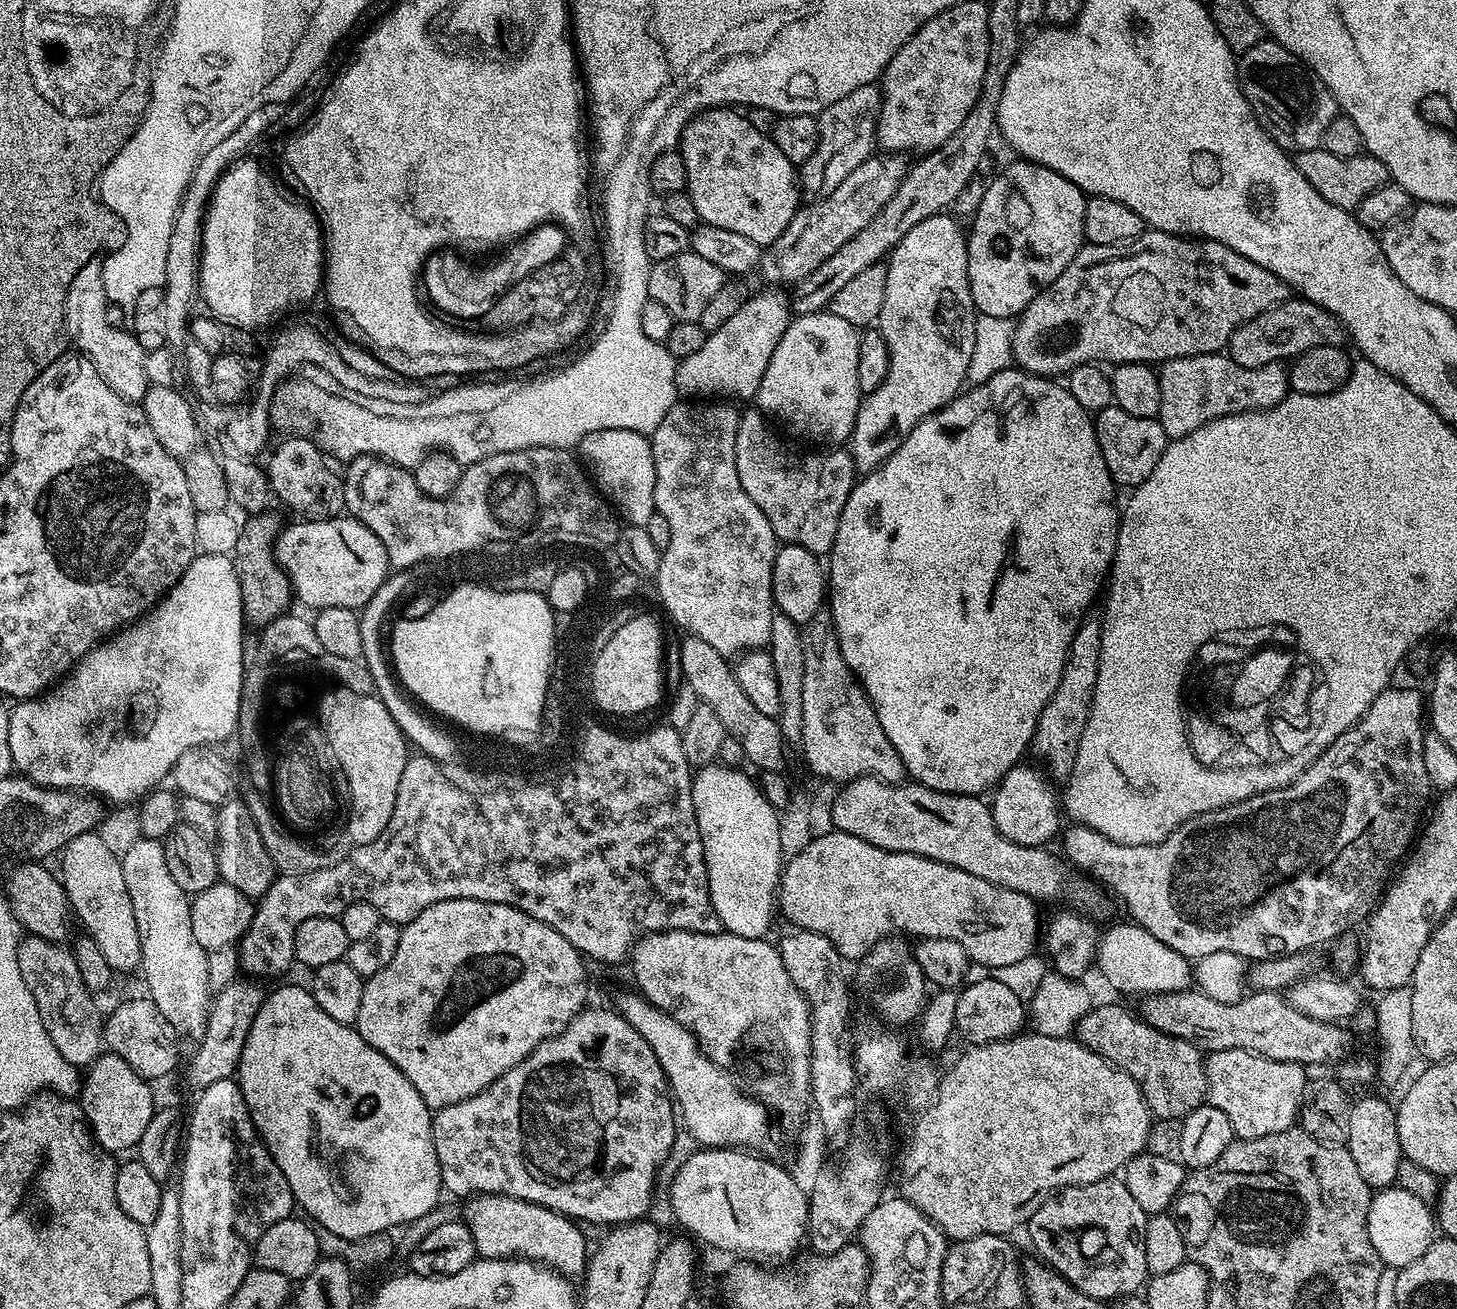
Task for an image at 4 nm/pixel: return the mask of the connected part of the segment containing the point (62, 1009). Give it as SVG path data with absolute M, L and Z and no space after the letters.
M31 934L25 935L18 946L18 970L22 970L22 982L26 982L26 990L34 994L42 1026L46 1026L46 1034L50 1034L50 1042L58 1046L58 1054L62 1054L62 1058L66 1058L66 1062L70 1062L74 1068L87 1069L101 1055L105 1017L102 1012L100 1016L100 1008L96 1005L97 997L86 986L86 982L82 982L82 973L78 970L78 962L74 962L71 951L64 944L55 944Z

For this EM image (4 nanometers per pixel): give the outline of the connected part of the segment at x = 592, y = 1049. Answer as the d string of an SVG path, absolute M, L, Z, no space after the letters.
M585 1007L557 1036L543 1040L526 1059L506 1070L506 1074L498 1077L493 1084L462 1102L454 1102L454 1106L439 1109L433 1115L434 1154L438 1154L440 1182L447 1191L449 1188L454 1195L464 1196L463 1198L471 1198L481 1192L518 1198L531 1204L541 1204L544 1208L553 1208L556 1212L585 1225L615 1226L649 1215L652 1187L656 1184L656 1168L667 1162L668 1155L676 1144L678 1112L674 1107L674 1097L668 1087L668 1080L664 1077L664 1071L654 1050L650 1050L642 1034L638 1034L638 1030L634 1030L634 1026L626 1022L626 1018L622 1018L620 1013L611 1007L608 1008Z

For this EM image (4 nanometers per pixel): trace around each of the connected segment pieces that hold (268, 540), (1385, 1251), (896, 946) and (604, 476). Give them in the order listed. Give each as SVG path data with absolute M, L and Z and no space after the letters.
M272 510L252 514L243 521L240 537L234 551L234 563L238 582L242 590L244 618L249 625L263 626L274 618L289 611L288 603L293 603L294 593L284 568L276 562L276 538L282 531L282 523Z
M1399 1186L1379 1189L1373 1195L1367 1214L1367 1229L1381 1263L1397 1270L1422 1258L1436 1239L1438 1230L1433 1209Z
M889 934L877 942L867 954L858 961L860 969L854 972L854 980L864 987L866 995L872 999L874 1007L880 1011L883 1023L888 1026L908 1024L917 1019L923 1011L925 1001L930 996L926 987L924 971L918 966L913 945L907 944L905 937L900 934Z
M629 428L594 430L594 434L586 434L586 438L580 440L578 452L583 463L590 469L597 489L629 525L642 526L650 522L650 514L657 511L654 498L656 475L652 441L645 433Z

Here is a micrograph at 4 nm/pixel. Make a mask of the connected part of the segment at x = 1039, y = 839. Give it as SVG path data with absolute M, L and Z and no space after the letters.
M1018 762L996 785L991 793L990 807L994 826L1010 842L1018 846L1030 846L1031 848L1043 848L1051 845L1052 839L1059 837L1060 816L1062 820L1062 804L1055 792L1053 781L1039 767L1031 768L1025 762Z

